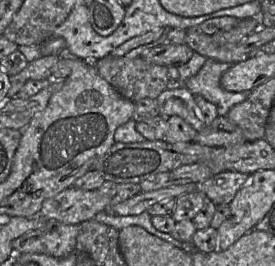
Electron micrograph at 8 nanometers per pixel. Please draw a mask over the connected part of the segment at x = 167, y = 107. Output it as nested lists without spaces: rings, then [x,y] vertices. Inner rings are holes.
[[[185,86],[173,90],[165,89],[156,99],[160,116],[165,118],[179,116],[197,132],[205,127],[200,119],[195,97]]]

